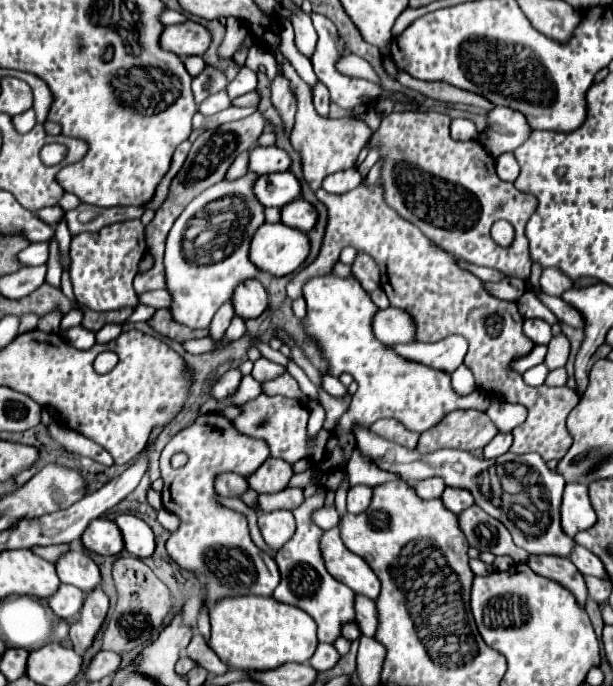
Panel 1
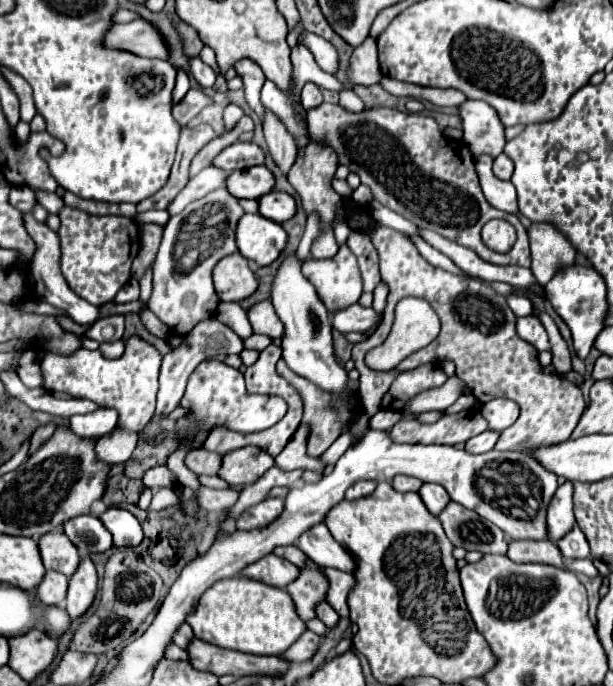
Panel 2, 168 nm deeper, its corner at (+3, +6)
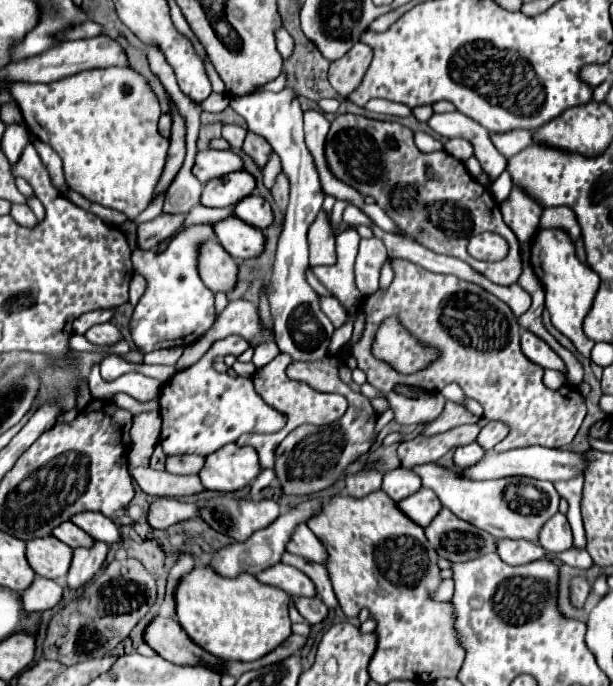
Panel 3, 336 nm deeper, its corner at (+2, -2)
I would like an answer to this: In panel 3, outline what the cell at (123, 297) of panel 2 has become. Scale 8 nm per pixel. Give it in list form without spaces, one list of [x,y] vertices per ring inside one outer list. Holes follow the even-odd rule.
[[[93,310],[93,312],[87,312],[87,314],[81,314],[75,324],[73,324],[73,330],[77,334],[85,334],[91,326],[95,324],[101,324],[101,322],[109,322],[113,316],[113,310]]]

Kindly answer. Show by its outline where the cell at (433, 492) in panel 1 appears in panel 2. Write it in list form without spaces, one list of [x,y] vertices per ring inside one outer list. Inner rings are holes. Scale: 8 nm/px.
[[[396,476],[392,480],[392,486],[400,492],[418,492],[422,484],[424,484],[422,480],[416,480],[416,478],[410,478],[410,476]]]

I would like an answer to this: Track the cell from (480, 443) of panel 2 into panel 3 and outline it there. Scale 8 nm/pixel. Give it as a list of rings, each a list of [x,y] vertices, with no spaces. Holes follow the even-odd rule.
[[[473,442],[473,444],[457,448],[455,454],[453,454],[453,462],[455,462],[457,468],[467,468],[467,466],[477,464],[477,460],[481,460],[483,454],[485,454],[485,450],[481,450],[479,444]]]

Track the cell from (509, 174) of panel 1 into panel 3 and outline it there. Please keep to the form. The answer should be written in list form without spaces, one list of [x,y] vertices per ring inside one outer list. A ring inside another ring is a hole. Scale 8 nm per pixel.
[[[503,172],[503,176],[499,176],[489,190],[497,202],[503,202],[507,198],[507,194],[511,192],[511,176],[507,172]]]

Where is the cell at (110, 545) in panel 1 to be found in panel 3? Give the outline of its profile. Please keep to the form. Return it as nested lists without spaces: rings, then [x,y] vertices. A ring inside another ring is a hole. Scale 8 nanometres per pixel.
[[[65,522],[65,524],[57,526],[57,528],[53,528],[51,534],[53,534],[55,538],[59,538],[61,542],[65,542],[67,546],[71,546],[71,548],[79,548],[79,546],[89,548],[89,546],[93,544],[93,538],[87,536],[87,534],[85,534],[81,528],[77,528],[73,522]]]

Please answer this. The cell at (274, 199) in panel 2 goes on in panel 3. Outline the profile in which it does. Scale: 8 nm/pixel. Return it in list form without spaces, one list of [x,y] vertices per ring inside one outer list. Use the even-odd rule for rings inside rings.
[[[249,194],[249,196],[245,196],[245,200],[239,200],[233,206],[233,214],[239,220],[243,220],[259,230],[267,228],[273,222],[273,212],[271,212],[269,202],[257,194]]]

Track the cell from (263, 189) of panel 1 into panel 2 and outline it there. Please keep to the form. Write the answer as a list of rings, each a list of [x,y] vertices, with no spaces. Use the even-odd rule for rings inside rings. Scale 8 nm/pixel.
[[[254,166],[248,170],[232,172],[228,176],[226,186],[228,186],[230,194],[234,194],[236,198],[254,198],[256,200],[256,198],[264,196],[264,192],[274,190],[276,178],[266,166]]]

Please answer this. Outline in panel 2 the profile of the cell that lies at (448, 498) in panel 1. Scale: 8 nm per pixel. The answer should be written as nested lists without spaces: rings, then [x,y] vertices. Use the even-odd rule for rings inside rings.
[[[424,484],[420,488],[420,496],[432,514],[440,514],[444,506],[450,504],[450,496],[444,492],[444,488],[440,488],[440,484]]]

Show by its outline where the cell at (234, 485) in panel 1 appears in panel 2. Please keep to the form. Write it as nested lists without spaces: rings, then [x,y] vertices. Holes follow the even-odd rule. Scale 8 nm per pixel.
[[[198,448],[186,456],[186,466],[194,474],[208,474],[208,476],[218,476],[220,472],[220,460],[222,456],[216,452],[208,452],[204,448]]]

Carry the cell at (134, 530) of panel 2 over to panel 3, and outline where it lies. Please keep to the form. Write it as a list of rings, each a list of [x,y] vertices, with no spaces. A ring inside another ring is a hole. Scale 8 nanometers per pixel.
[[[79,512],[77,516],[73,516],[71,522],[77,524],[83,532],[93,536],[95,540],[103,540],[107,544],[113,544],[113,542],[121,540],[119,526],[111,518],[105,518],[103,514],[97,514],[97,512]]]

